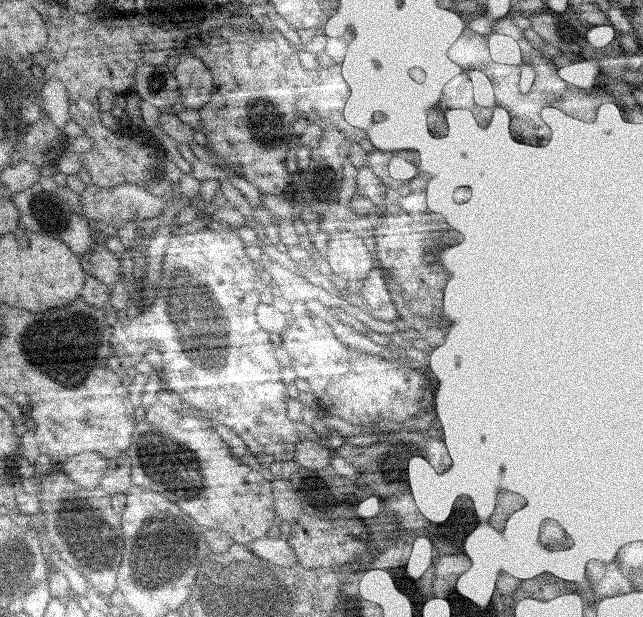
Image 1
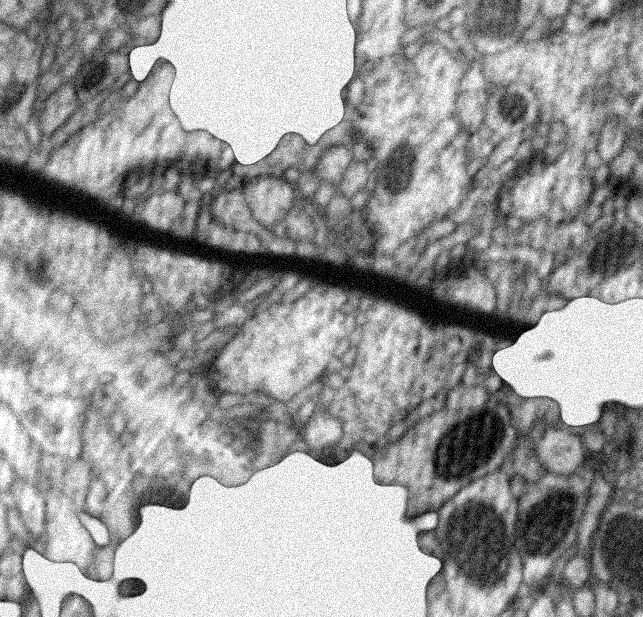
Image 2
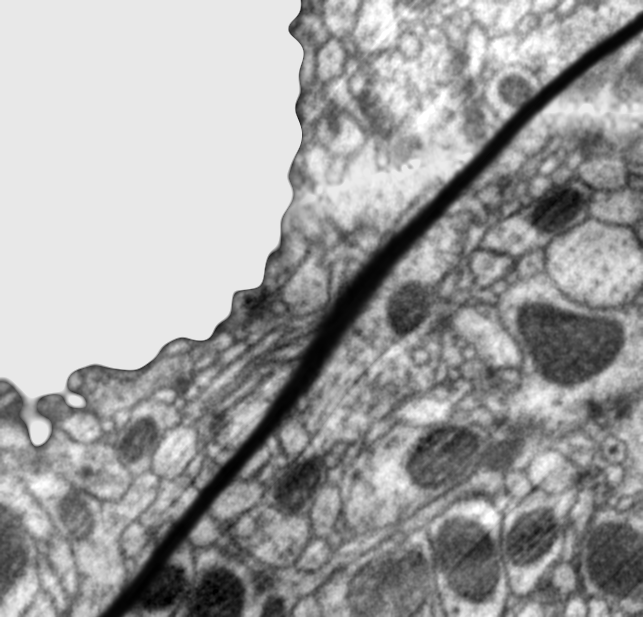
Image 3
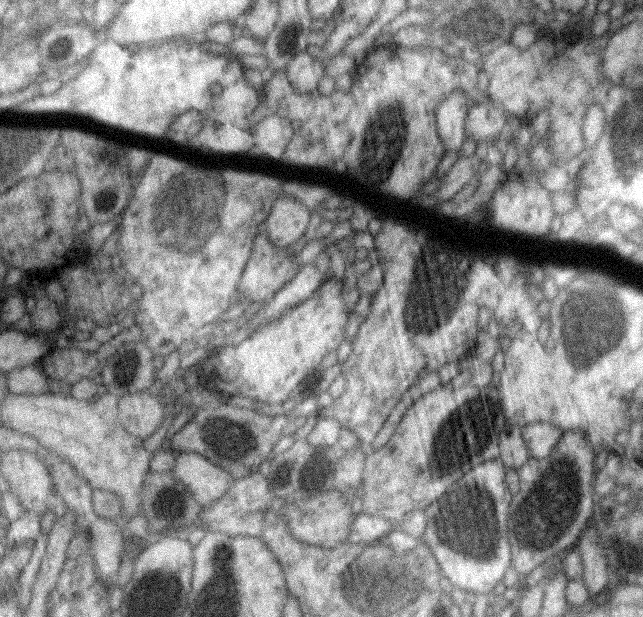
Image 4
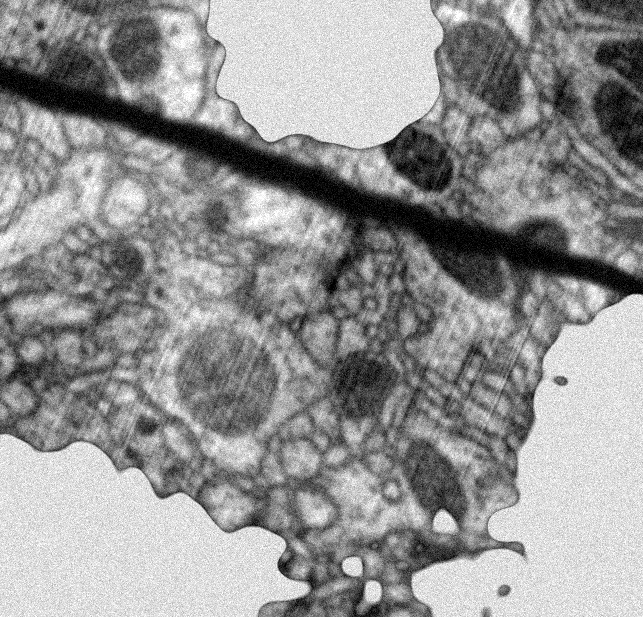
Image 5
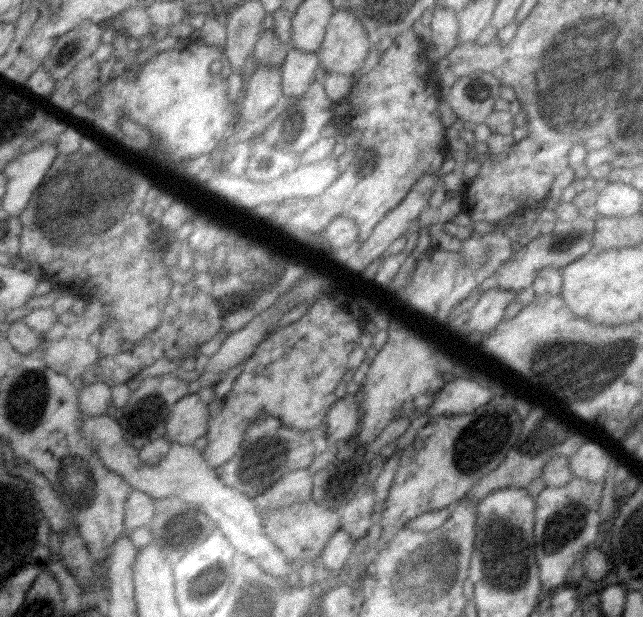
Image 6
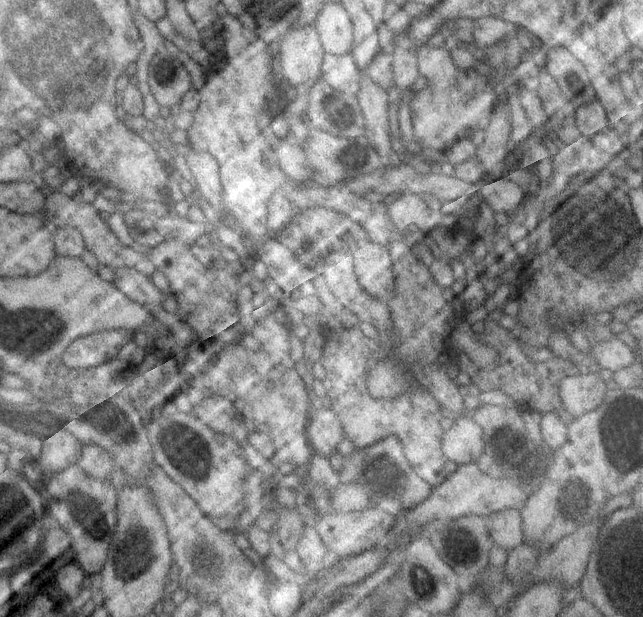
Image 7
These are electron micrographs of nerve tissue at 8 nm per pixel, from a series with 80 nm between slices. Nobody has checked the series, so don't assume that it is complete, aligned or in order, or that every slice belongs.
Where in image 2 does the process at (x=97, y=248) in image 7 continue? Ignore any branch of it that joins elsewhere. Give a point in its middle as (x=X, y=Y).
(x=620, y=246)

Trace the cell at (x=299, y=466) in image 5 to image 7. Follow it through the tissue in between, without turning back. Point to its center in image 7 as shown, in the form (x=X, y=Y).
(x=408, y=213)

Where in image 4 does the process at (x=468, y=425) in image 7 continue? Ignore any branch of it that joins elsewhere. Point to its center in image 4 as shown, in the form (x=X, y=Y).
(x=141, y=414)

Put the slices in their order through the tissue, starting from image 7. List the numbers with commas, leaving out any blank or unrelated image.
7, 6, 3, 2, 1, 4, 5

